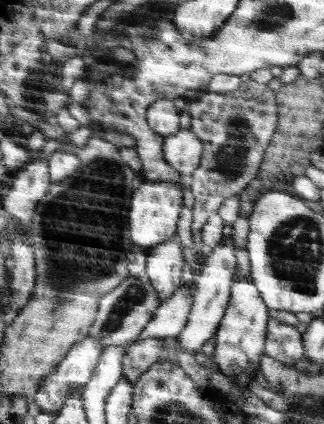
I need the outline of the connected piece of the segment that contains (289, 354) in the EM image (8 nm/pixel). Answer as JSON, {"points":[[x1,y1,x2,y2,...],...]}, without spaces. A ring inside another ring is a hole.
{"points":[[269,319,268,341,264,343,264,355,284,364,298,363,303,359,302,334,295,325]]}

